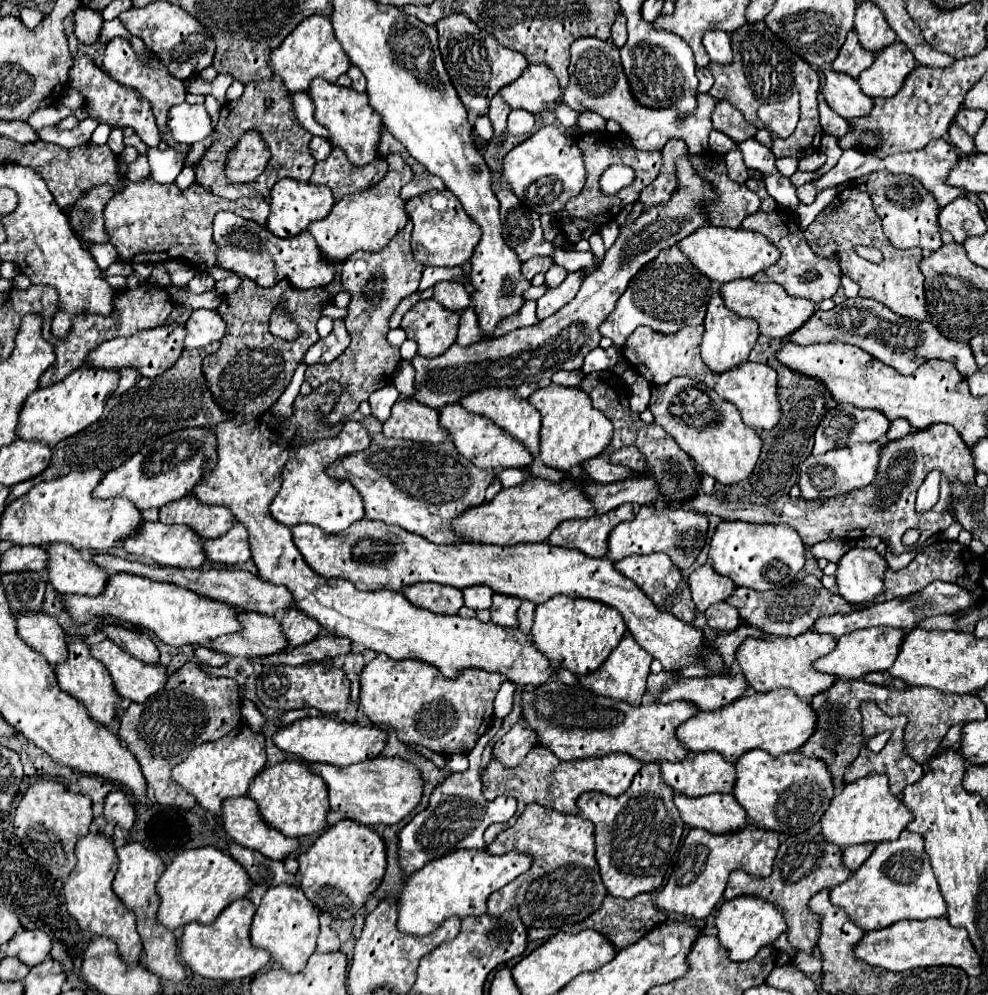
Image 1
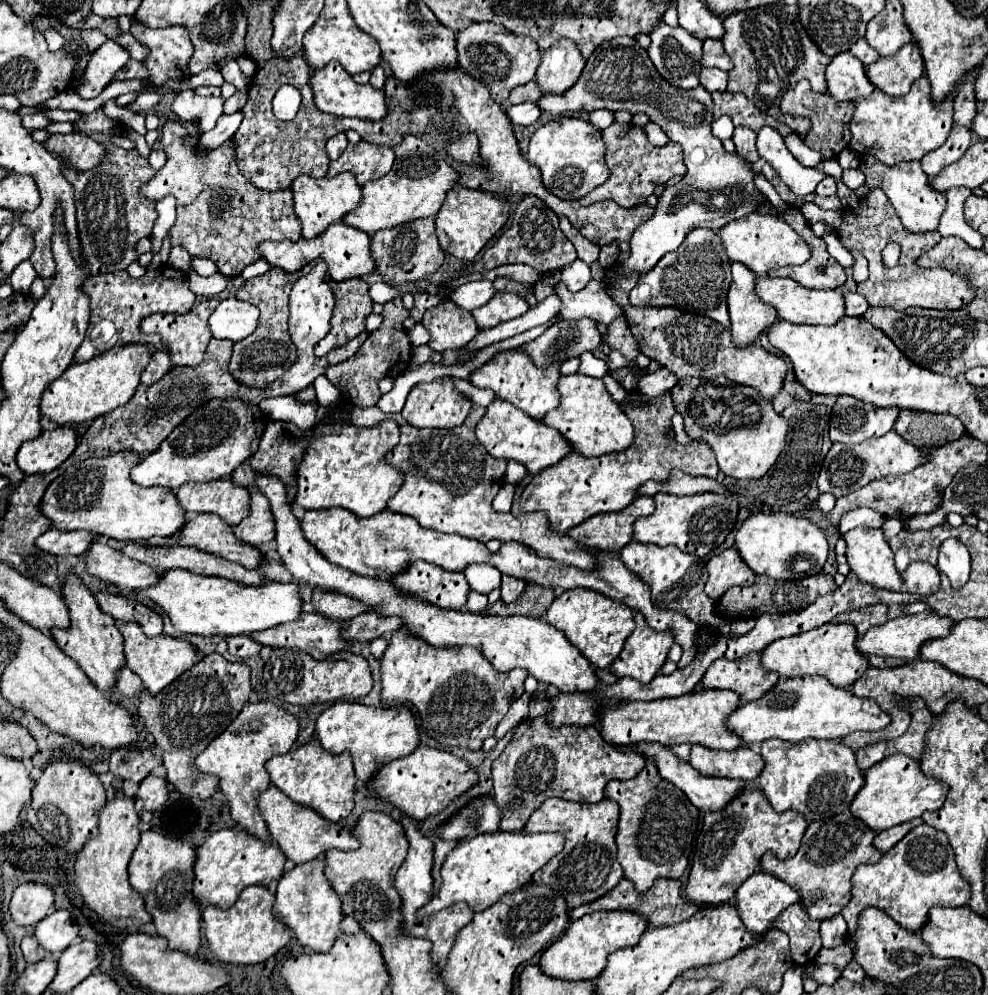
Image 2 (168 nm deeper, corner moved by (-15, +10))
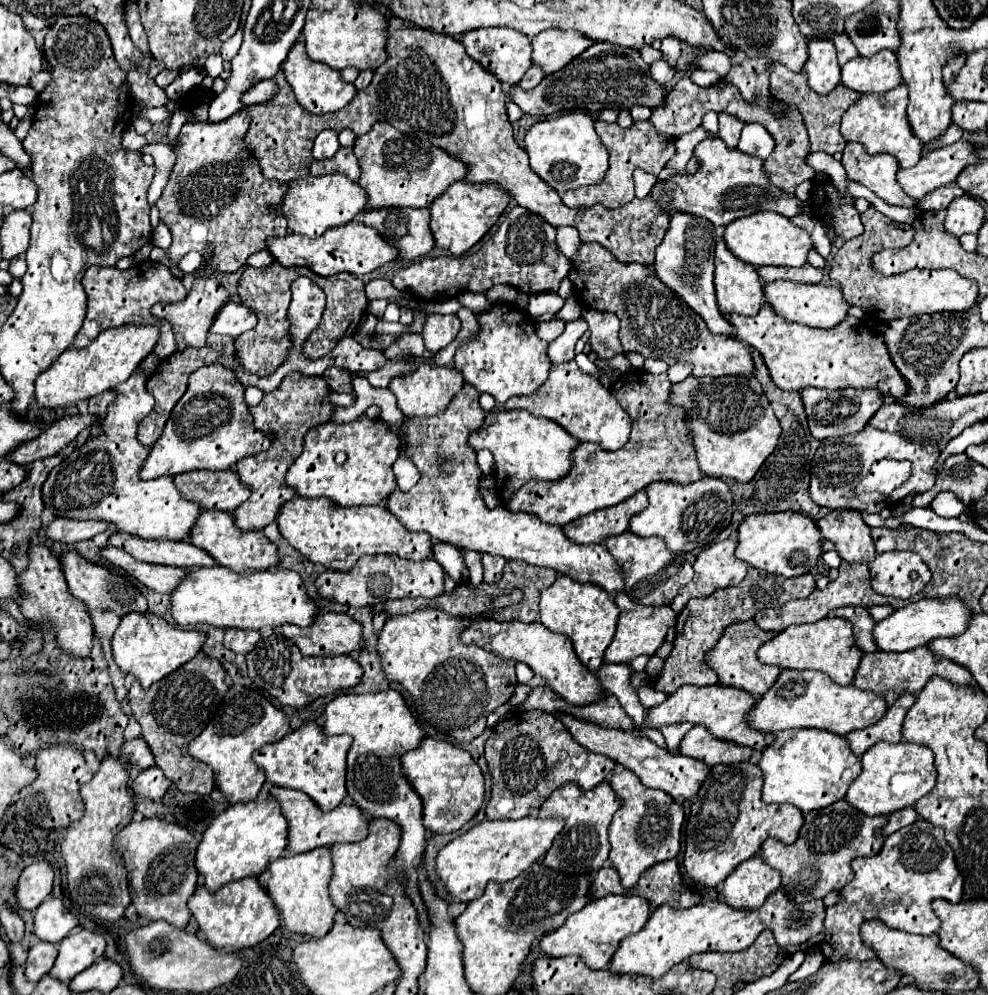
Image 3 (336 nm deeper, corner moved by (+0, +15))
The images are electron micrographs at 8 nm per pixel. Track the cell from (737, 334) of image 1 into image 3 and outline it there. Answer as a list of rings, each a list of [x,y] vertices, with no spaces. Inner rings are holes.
[[[719,242],[715,250],[715,290],[723,316],[757,316],[765,304],[757,270],[743,260],[737,260],[725,248],[725,242]]]

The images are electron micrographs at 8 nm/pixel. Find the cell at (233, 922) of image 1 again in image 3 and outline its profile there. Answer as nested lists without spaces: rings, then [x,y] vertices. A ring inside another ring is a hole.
[[[253,876],[229,882],[217,892],[209,892],[203,886],[197,888],[195,894],[189,898],[189,910],[195,916],[205,942],[209,942],[217,950],[225,948],[229,952],[237,952],[243,948],[251,948],[271,936],[279,926],[279,914],[273,900]]]

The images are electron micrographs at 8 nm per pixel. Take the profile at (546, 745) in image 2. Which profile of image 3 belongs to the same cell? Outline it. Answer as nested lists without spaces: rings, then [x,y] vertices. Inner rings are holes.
[[[529,710],[529,712],[515,712],[511,718],[499,722],[489,740],[485,742],[485,760],[491,774],[491,800],[487,802],[485,814],[489,820],[517,820],[523,816],[529,816],[539,808],[541,802],[559,786],[567,782],[575,782],[581,790],[593,790],[597,784],[601,784],[617,766],[617,762],[609,760],[609,756],[587,752],[581,744],[575,742],[567,726],[561,722],[559,716],[547,714],[541,710]]]

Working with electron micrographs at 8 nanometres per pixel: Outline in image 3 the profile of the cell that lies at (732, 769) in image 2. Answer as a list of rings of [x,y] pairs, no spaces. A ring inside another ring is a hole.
[[[693,726],[685,738],[681,740],[681,754],[697,758],[707,766],[717,764],[739,764],[751,760],[751,750],[747,746],[739,746],[733,742],[723,742],[711,736],[711,732],[703,726]]]

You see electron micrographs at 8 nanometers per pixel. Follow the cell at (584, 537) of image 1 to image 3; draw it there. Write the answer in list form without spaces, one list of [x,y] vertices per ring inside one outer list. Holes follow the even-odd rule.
[[[639,490],[625,502],[617,506],[609,506],[605,510],[595,510],[587,516],[581,516],[567,526],[563,526],[563,532],[573,542],[581,544],[603,544],[609,536],[623,534],[627,530],[629,518],[633,514],[639,514],[647,506],[647,494],[645,490]]]

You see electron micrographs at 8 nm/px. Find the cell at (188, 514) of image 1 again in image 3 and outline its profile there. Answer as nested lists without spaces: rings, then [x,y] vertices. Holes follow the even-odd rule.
[[[195,470],[175,476],[175,486],[185,500],[199,504],[203,510],[221,510],[233,514],[249,498],[249,488],[239,482],[237,472]]]

